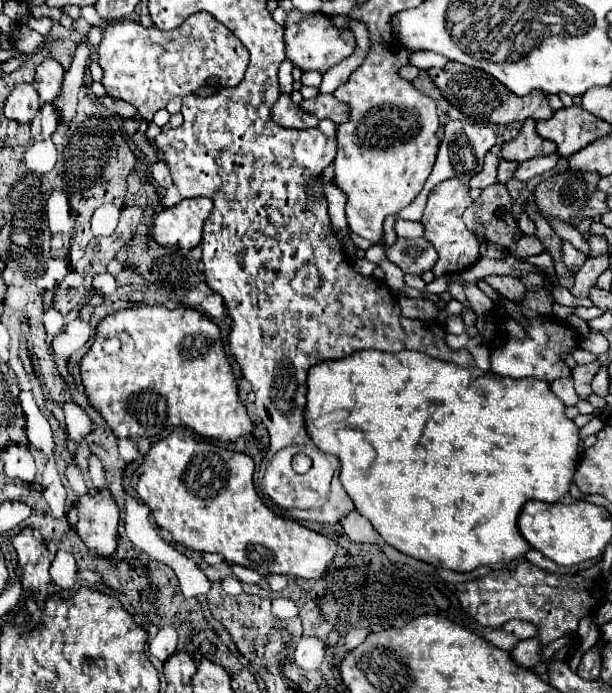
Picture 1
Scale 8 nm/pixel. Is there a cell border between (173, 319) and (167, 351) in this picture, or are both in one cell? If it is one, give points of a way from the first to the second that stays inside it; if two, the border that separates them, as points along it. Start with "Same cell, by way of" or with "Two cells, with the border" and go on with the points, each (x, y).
Same cell, by way of (166, 336)

